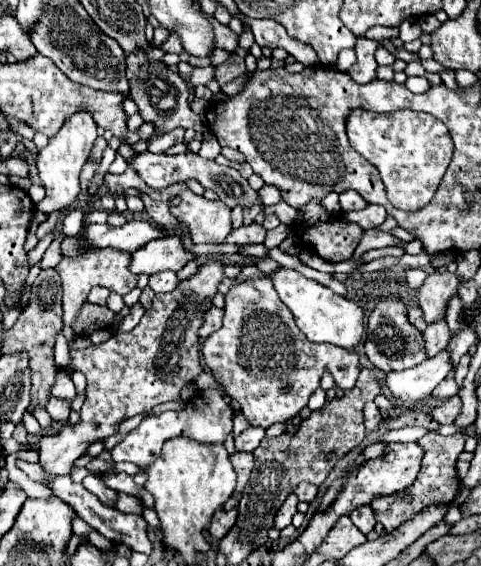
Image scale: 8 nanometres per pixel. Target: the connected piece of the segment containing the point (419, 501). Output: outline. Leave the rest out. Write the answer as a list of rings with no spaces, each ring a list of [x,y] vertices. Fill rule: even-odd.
[[[434,431],[426,433],[422,437],[422,449],[424,449],[424,459],[422,459],[422,469],[414,481],[412,487],[408,487],[402,493],[394,493],[388,497],[380,497],[372,501],[372,509],[376,519],[384,525],[384,531],[390,533],[408,519],[412,519],[416,513],[430,505],[450,505],[454,501],[458,489],[460,489],[460,479],[456,473],[456,459],[464,451],[464,435],[450,435],[442,437]]]

